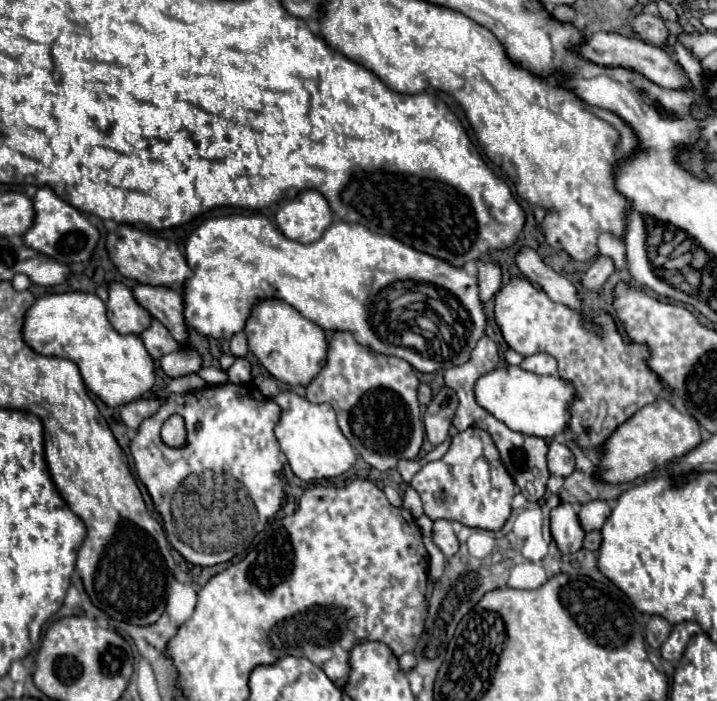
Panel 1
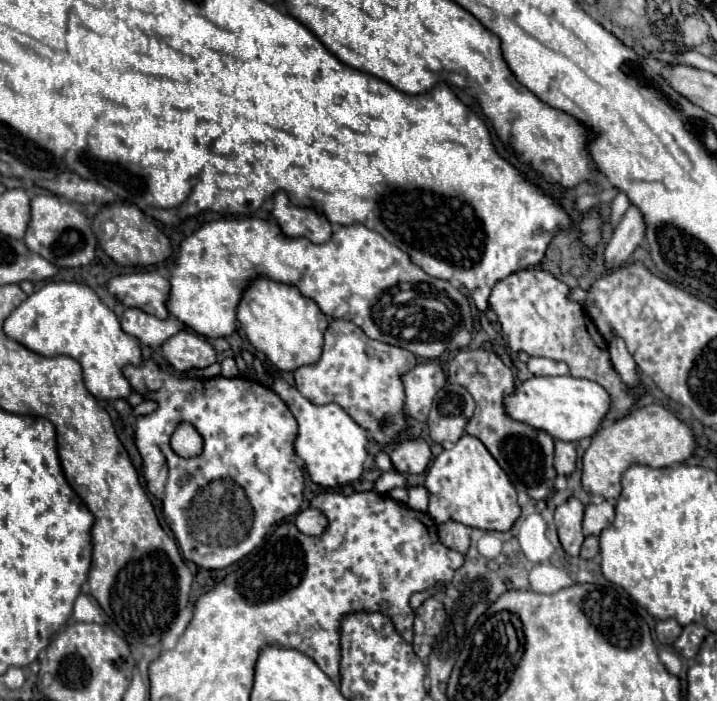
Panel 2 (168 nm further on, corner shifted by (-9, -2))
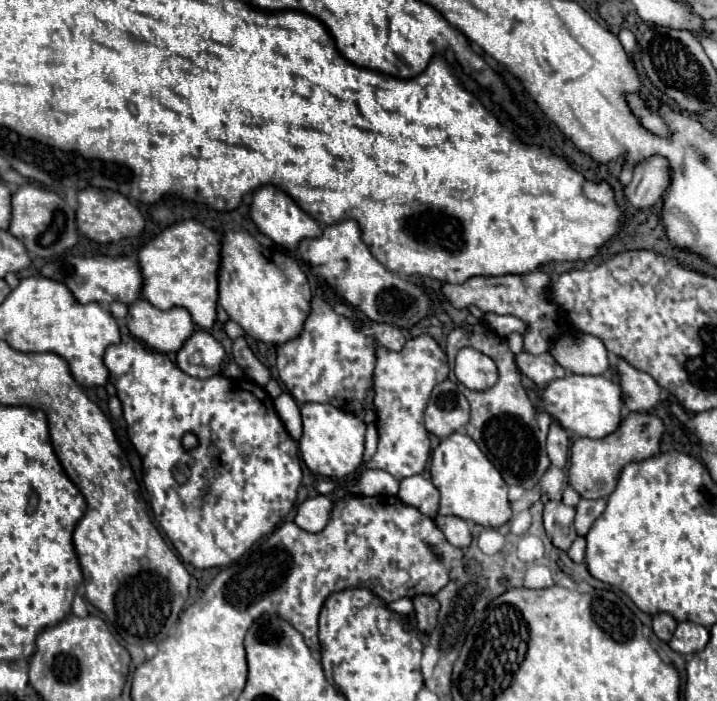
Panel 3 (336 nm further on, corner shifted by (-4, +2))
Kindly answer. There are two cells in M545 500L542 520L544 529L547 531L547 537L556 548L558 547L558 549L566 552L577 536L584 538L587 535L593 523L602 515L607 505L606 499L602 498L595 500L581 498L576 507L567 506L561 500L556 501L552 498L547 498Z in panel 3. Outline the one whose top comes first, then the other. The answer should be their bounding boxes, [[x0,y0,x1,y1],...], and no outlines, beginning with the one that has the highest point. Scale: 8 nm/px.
[[542,500,578,552],[573,499,606,537]]

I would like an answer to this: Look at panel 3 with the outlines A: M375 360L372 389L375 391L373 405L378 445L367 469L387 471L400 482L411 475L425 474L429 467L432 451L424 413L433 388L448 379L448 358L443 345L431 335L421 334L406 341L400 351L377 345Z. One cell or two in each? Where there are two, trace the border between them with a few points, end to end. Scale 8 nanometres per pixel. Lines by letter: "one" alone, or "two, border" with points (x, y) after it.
A: one

